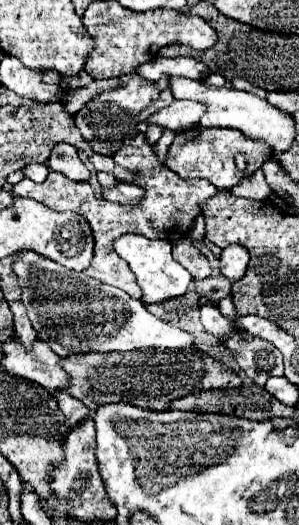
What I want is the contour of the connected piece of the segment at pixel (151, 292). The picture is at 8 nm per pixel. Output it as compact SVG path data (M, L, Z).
M126 234L120 236L120 240L116 240L114 250L118 252L120 258L124 258L130 266L130 270L136 274L138 284L142 288L142 302L150 304L150 302L162 302L168 298L176 298L176 296L184 296L190 282L194 282L192 274L182 268L174 258L172 258L172 246L170 242L164 240L150 240L138 234Z

